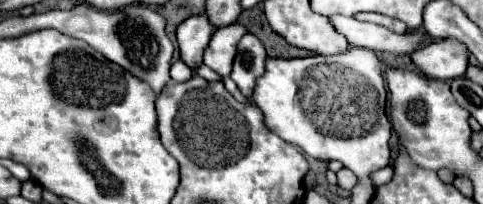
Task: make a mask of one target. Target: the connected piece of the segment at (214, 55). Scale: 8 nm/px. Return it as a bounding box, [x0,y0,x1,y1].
[203,22,249,78]

